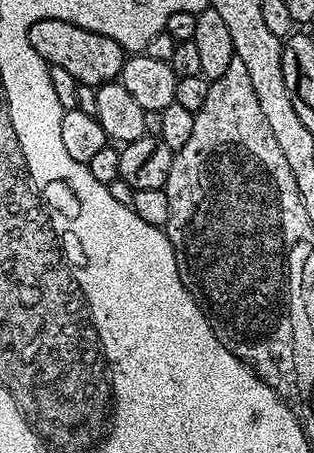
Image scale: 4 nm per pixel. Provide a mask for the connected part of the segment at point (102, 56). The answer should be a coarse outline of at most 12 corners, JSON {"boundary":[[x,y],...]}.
{"boundary":[[59,18],[32,24],[29,41],[78,84],[120,77],[115,38]]}

